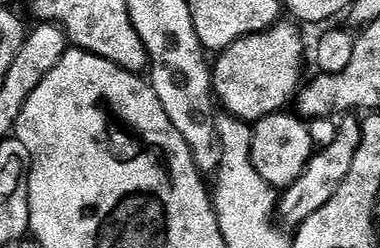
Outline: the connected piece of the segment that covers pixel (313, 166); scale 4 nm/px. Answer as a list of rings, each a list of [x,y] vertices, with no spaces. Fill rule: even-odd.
[[[345,115],[340,118],[333,144],[318,148],[305,164],[301,177],[295,179],[295,183],[291,183],[280,194],[275,213],[279,221],[281,216],[282,226],[296,227],[311,219],[311,215],[315,215],[315,211],[319,211],[319,207],[323,207],[323,203],[327,203],[327,199],[335,195],[343,179],[347,179],[347,171],[351,171],[351,159],[355,159],[357,142],[361,135],[361,121],[353,117],[356,116]]]

